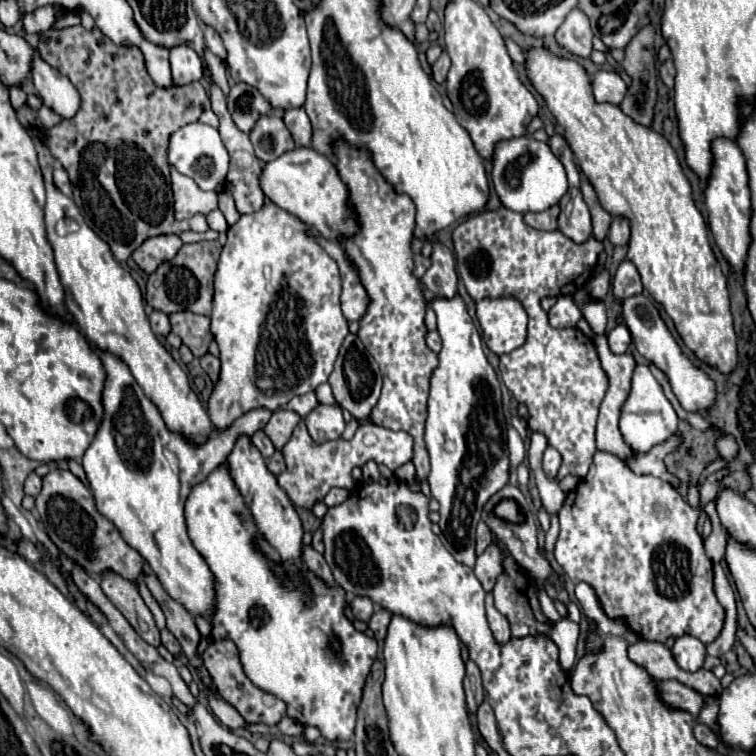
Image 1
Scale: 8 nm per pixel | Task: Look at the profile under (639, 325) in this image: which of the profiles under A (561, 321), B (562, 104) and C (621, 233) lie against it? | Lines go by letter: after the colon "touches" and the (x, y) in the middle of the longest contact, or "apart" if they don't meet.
A: apart
B: touches (650, 295)
C: apart

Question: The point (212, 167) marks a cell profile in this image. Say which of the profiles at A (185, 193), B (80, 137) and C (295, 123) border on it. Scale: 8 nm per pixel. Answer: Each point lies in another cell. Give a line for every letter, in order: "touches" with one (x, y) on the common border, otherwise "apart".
A: touches (193, 180)
B: touches (171, 136)
C: apart

